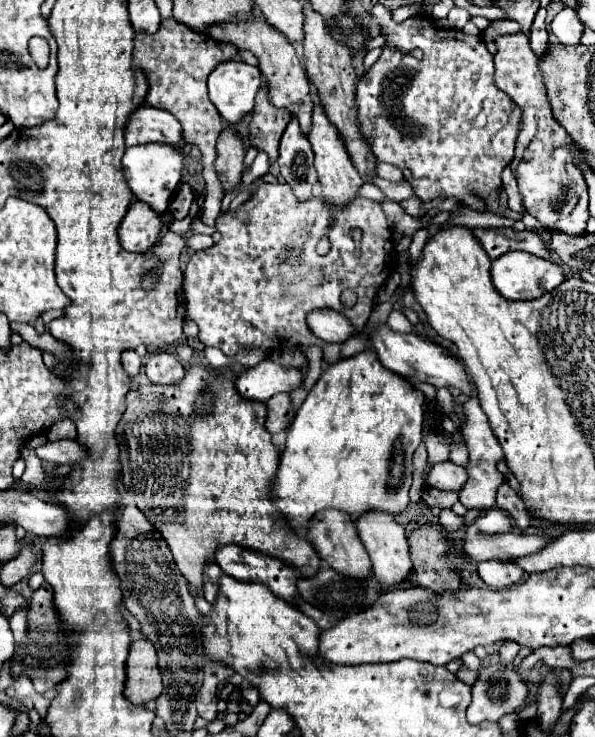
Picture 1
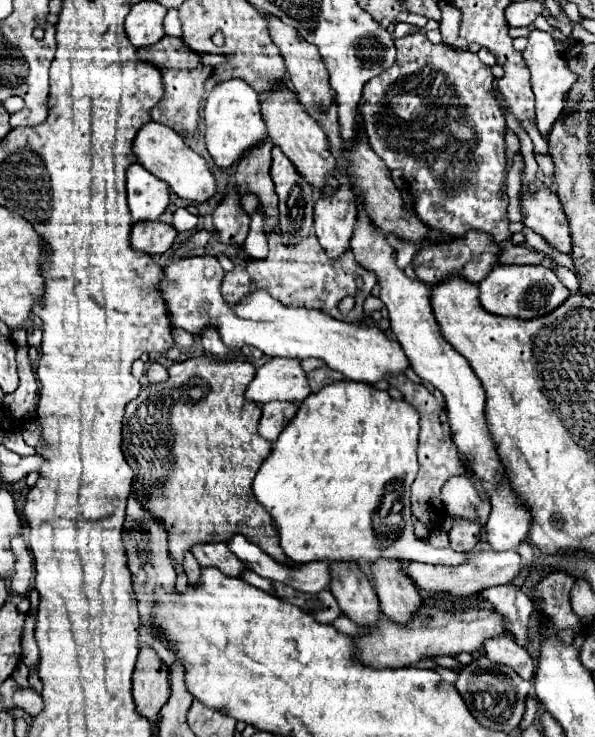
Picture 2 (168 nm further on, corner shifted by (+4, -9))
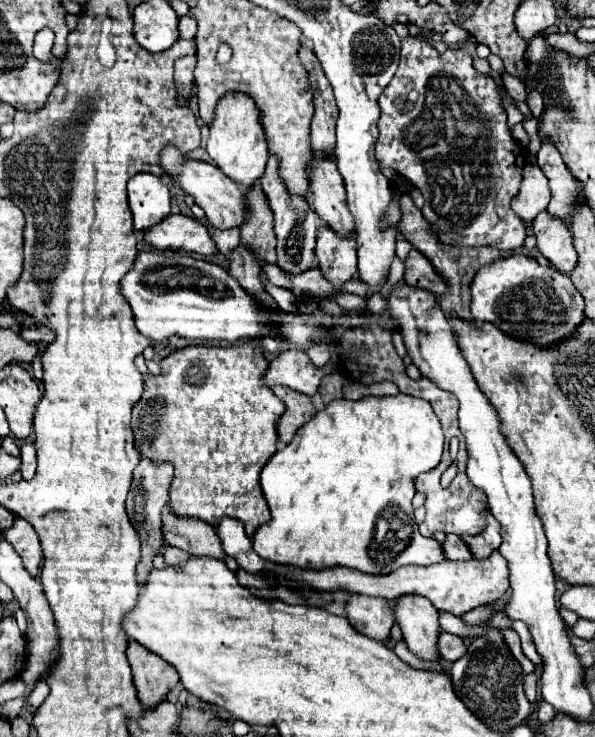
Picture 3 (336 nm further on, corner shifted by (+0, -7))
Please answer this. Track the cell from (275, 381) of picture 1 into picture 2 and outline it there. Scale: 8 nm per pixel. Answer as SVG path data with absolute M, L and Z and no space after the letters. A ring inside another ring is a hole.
M269 358L247 386L245 398L255 404L267 404L273 400L287 400L299 404L309 394L311 388L299 360Z

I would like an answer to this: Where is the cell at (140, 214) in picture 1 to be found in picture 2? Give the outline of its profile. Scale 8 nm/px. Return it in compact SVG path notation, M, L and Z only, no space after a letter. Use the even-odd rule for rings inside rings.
M137 222L131 228L131 248L145 254L163 254L175 242L177 230L165 222Z

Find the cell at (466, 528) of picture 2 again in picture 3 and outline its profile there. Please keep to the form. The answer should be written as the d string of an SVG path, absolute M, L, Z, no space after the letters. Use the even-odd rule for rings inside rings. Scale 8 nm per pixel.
M447 534L447 538L441 542L441 546L443 546L443 554L447 560L471 560L473 558L471 550L455 534Z

